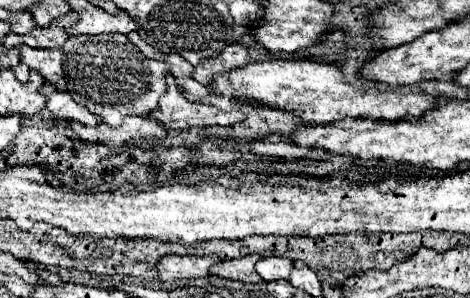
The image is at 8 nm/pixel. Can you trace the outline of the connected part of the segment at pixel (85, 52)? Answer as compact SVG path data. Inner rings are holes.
M123 34L69 36L63 52L69 94L77 104L89 108L113 128L121 126L123 118L129 114L141 116L157 110L159 98L167 92L167 84L163 84L163 74L159 74L155 70L155 64L151 64L141 54L141 50Z

